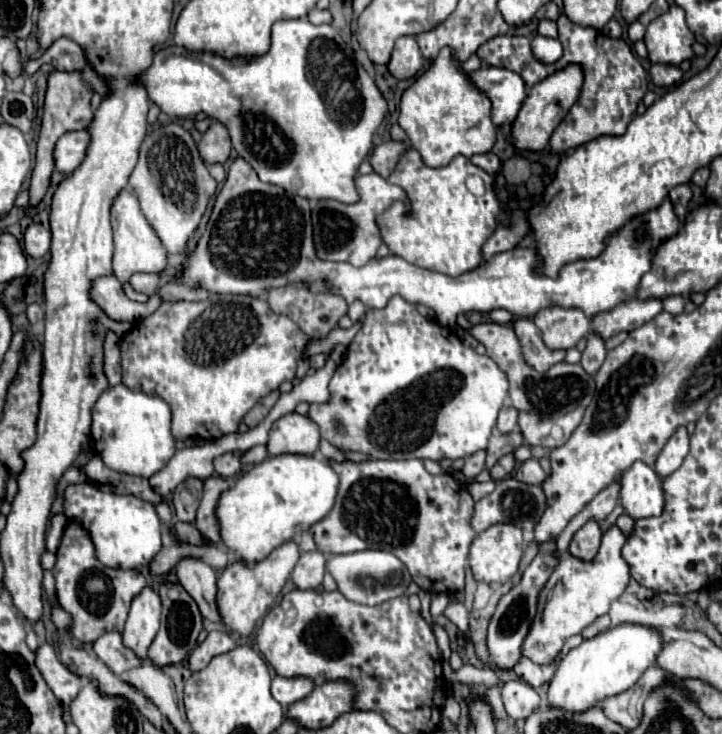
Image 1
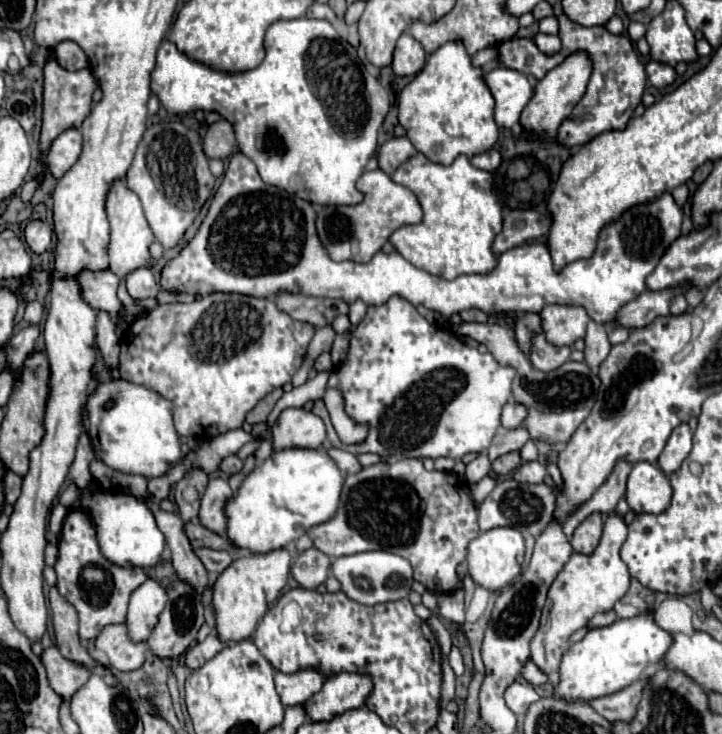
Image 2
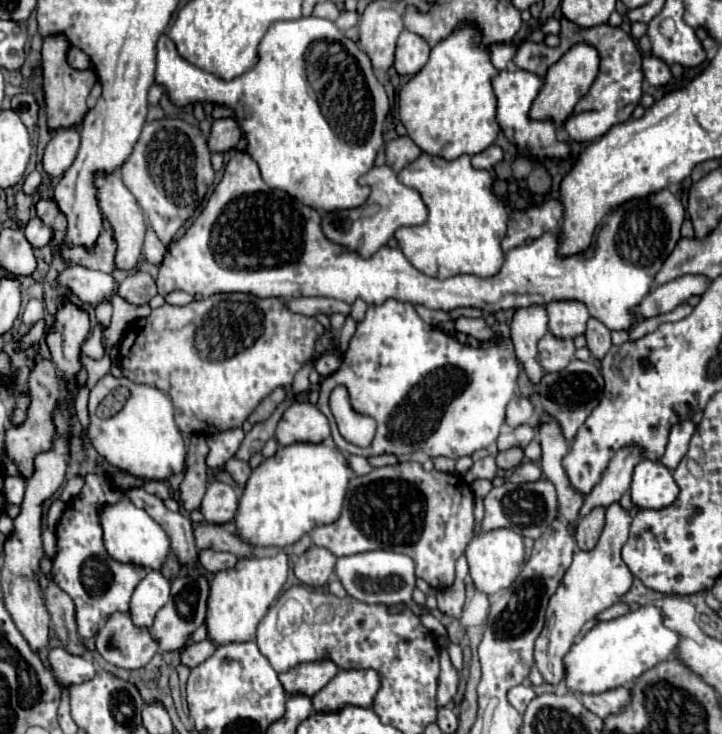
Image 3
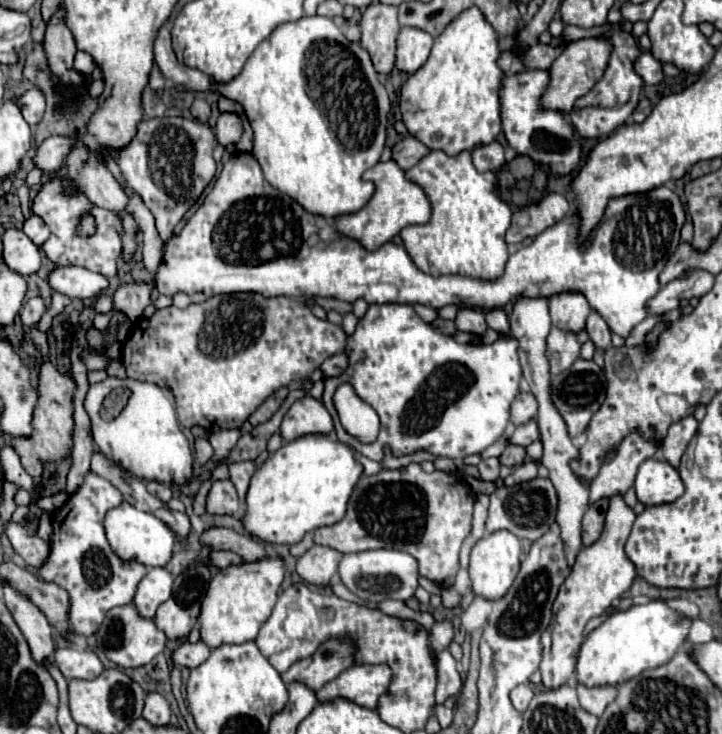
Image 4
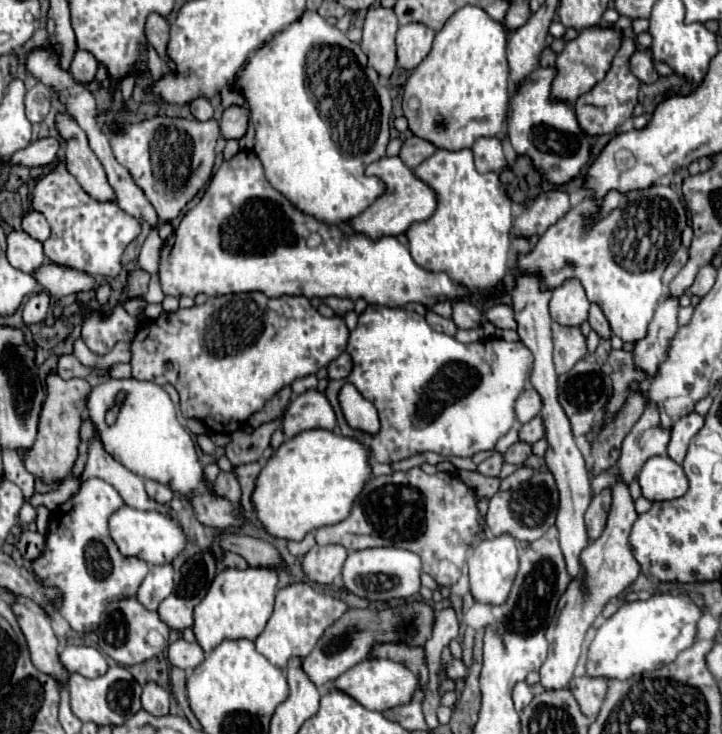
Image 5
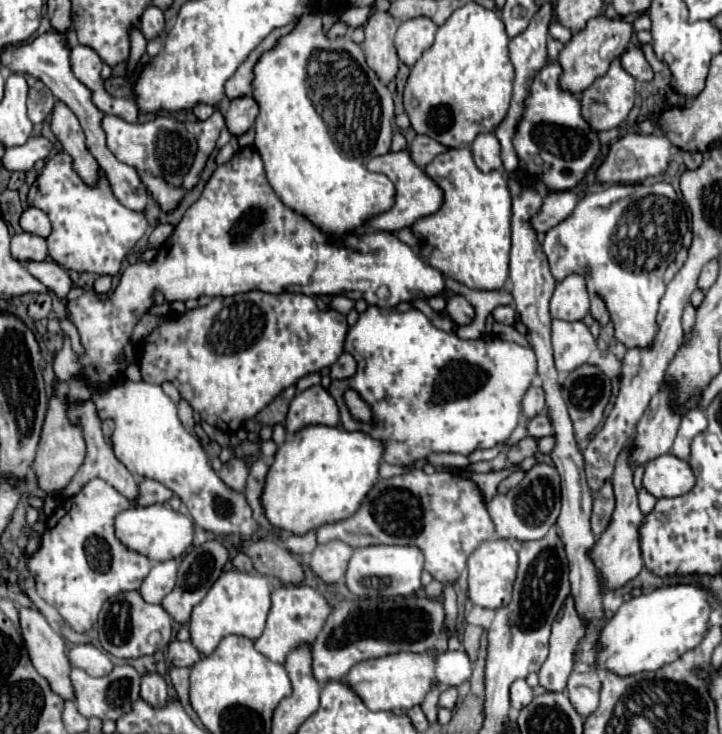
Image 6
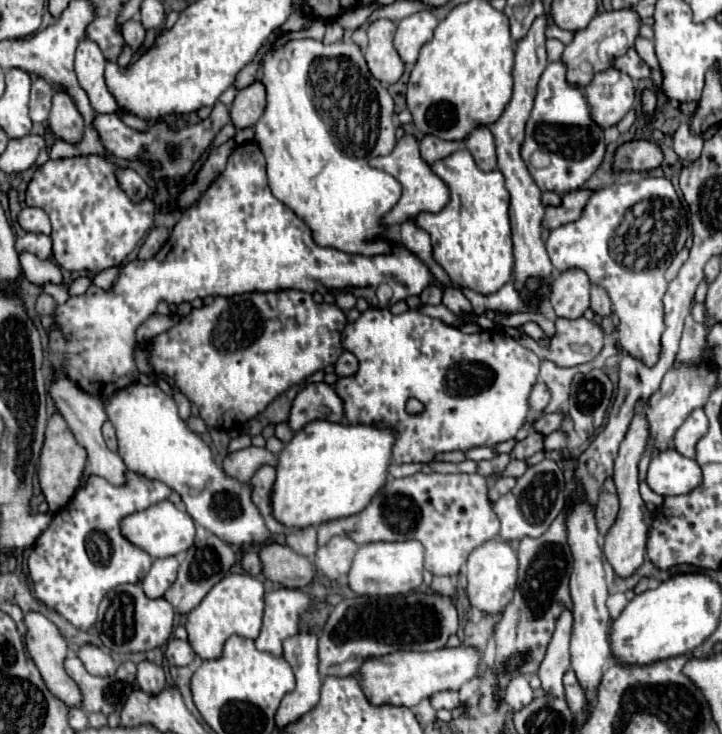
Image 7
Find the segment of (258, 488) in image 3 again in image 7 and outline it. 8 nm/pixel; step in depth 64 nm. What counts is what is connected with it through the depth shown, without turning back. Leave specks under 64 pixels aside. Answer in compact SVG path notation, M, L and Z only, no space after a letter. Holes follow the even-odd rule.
M314 420L306 424L294 438L284 446L276 466L276 482L272 492L272 508L278 522L290 528L318 526L328 520L346 518L358 514L386 484L388 466L392 460L392 446L396 432L392 428L374 428L366 424L336 424L328 420Z

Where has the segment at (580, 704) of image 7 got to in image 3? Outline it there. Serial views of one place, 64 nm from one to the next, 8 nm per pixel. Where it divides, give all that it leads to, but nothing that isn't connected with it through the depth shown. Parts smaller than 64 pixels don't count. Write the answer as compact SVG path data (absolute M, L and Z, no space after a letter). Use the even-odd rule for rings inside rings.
M614 688L610 692L600 694L580 694L580 700L584 708L588 708L600 718L606 718L608 714L616 714L630 702L630 692L628 688Z

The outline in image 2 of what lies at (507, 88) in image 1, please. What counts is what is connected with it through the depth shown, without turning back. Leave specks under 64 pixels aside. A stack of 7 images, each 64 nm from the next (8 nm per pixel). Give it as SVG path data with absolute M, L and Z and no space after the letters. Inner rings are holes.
M494 68L486 74L486 84L496 100L494 120L500 128L508 130L510 136L526 136L520 124L520 114L534 94L532 80L512 68Z

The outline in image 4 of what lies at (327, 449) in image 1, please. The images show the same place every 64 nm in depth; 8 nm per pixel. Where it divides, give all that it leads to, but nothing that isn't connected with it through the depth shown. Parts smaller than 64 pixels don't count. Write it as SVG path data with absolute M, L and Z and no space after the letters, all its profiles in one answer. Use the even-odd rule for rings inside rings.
M358 455L357 458L358 462L360 462L364 466L363 475L365 476L377 474L382 469L380 462L370 460L369 458L362 455Z

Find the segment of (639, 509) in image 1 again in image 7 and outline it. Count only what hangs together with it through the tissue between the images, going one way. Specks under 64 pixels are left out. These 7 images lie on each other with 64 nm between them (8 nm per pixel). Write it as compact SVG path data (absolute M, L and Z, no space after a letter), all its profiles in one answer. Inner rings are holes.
M668 448L652 458L646 480L662 496L688 494L702 484L702 468L694 458L682 456L676 448Z

